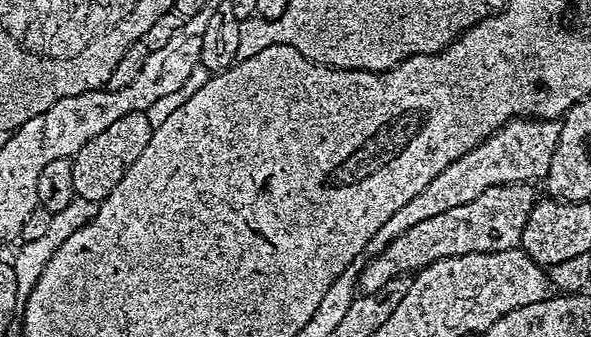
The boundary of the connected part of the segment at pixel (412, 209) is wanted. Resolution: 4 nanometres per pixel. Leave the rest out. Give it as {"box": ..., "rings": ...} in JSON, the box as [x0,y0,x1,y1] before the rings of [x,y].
{"box":[364,118,560,259],"rings":[[[516,118],[513,122],[507,122],[498,132],[494,132],[482,144],[478,144],[466,156],[454,160],[450,168],[438,172],[418,196],[412,197],[408,203],[402,204],[378,232],[366,244],[364,254],[369,259],[381,254],[390,243],[406,228],[414,228],[421,220],[431,220],[442,212],[450,212],[450,208],[458,208],[458,204],[470,204],[486,188],[491,186],[505,186],[515,182],[535,183],[535,178],[547,179],[550,172],[550,160],[554,160],[554,148],[558,148],[558,136],[560,135],[560,122],[545,120],[542,118]]]}

